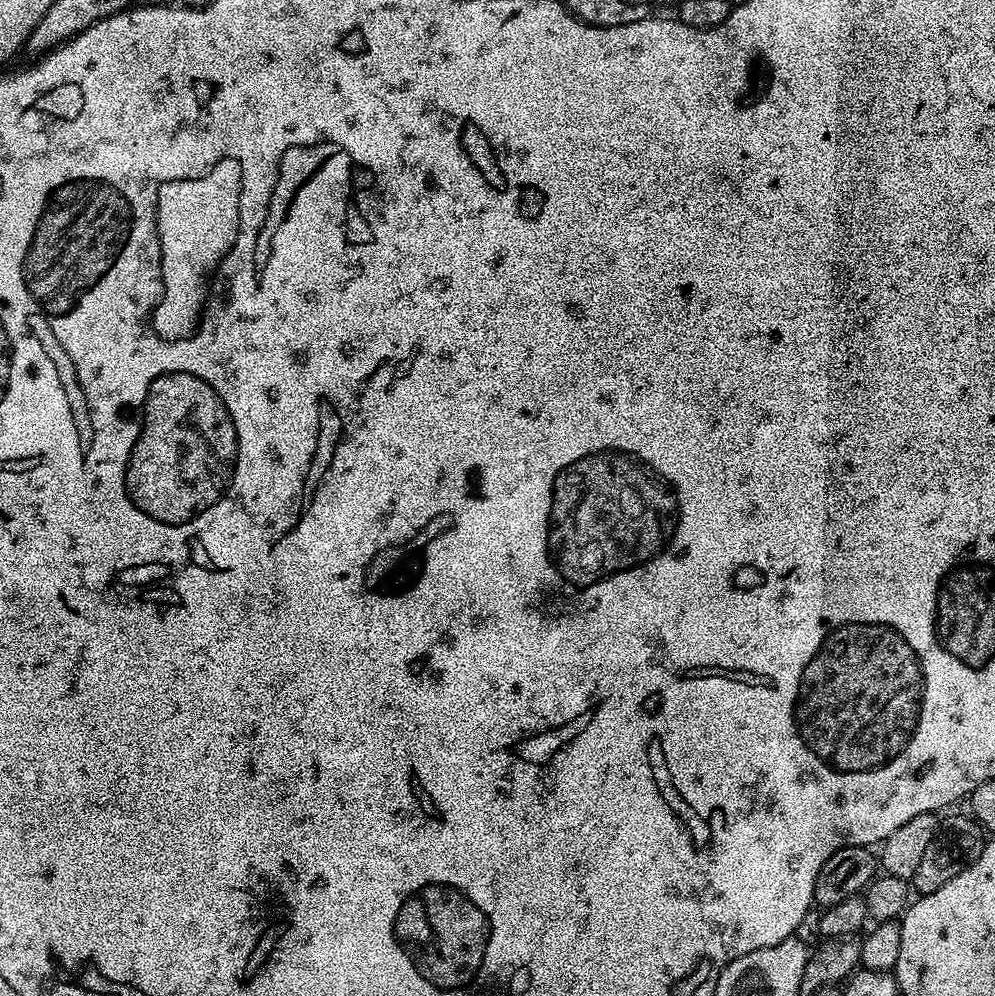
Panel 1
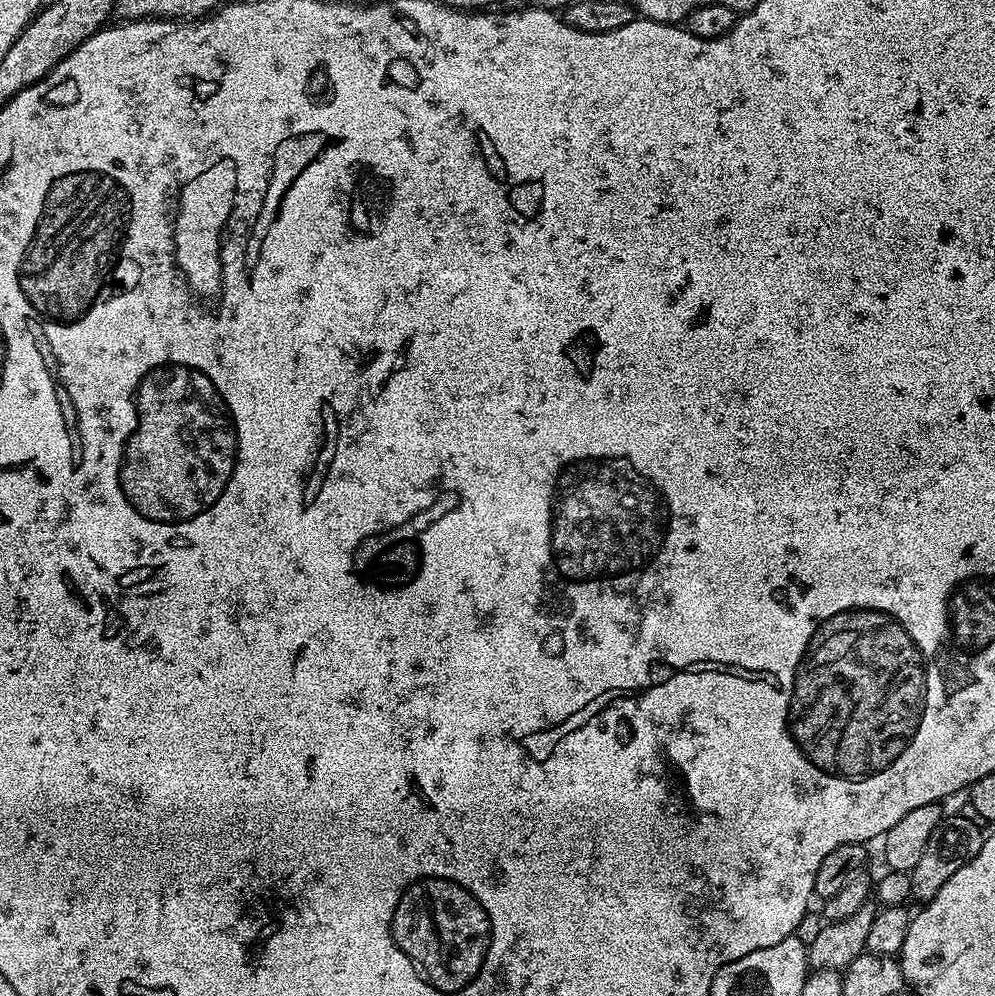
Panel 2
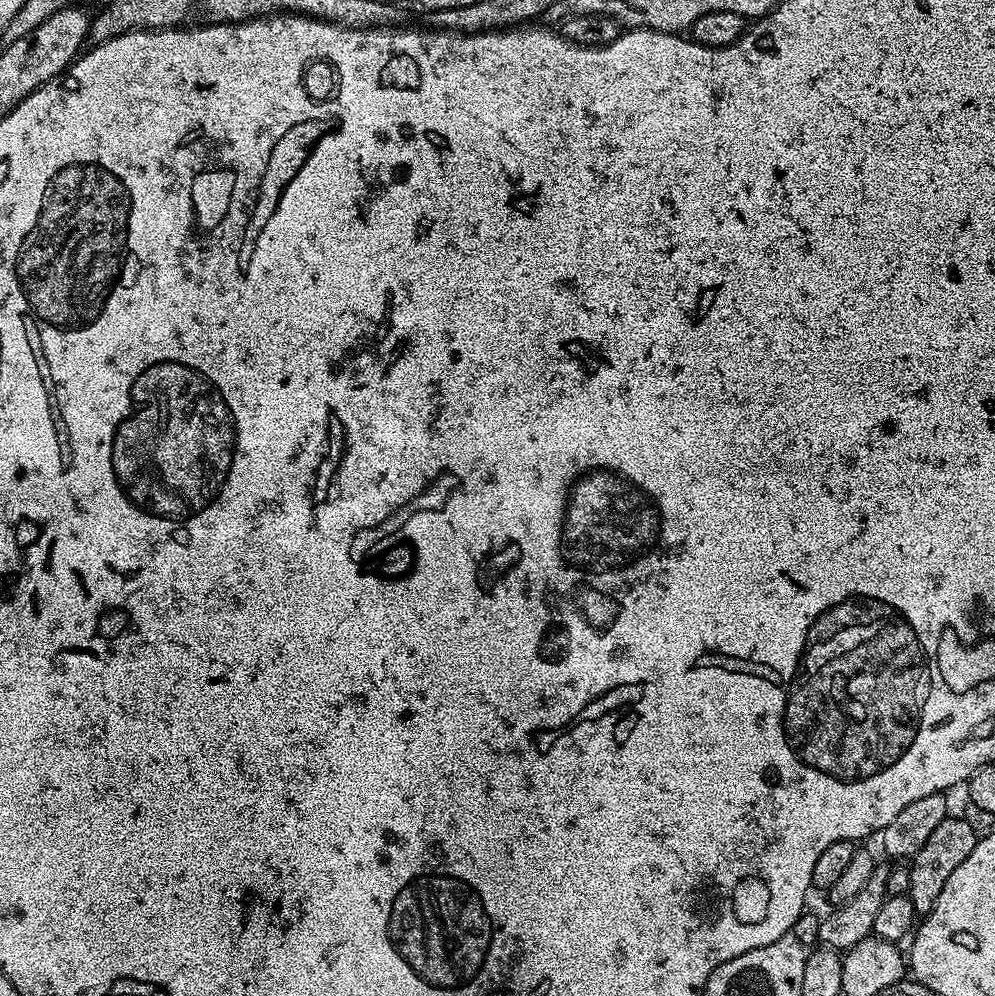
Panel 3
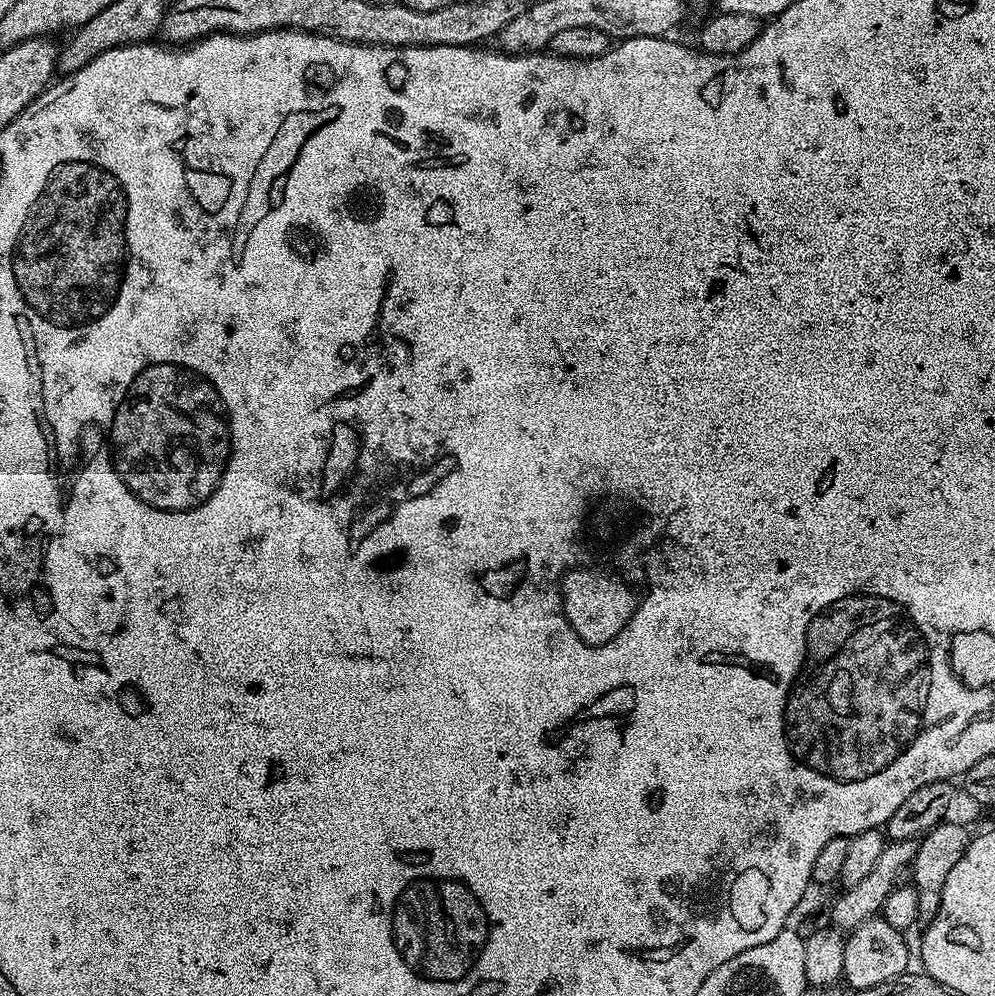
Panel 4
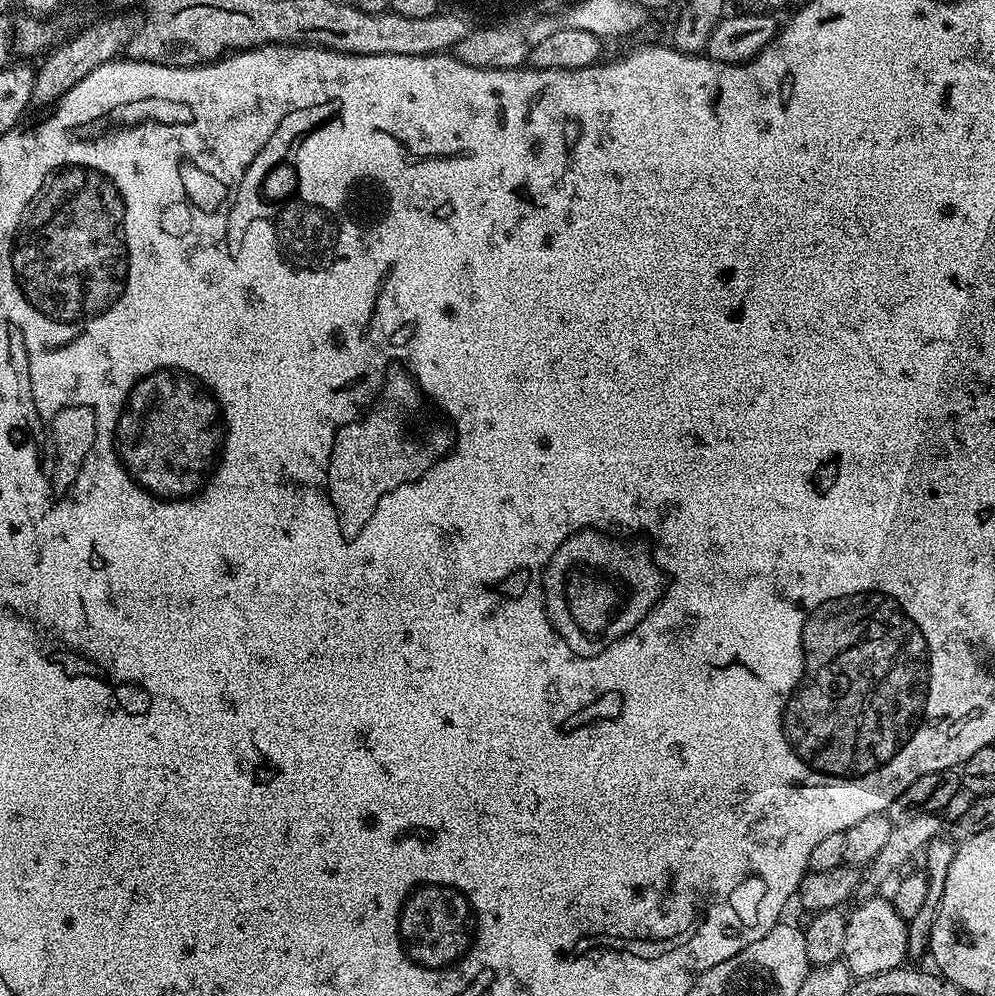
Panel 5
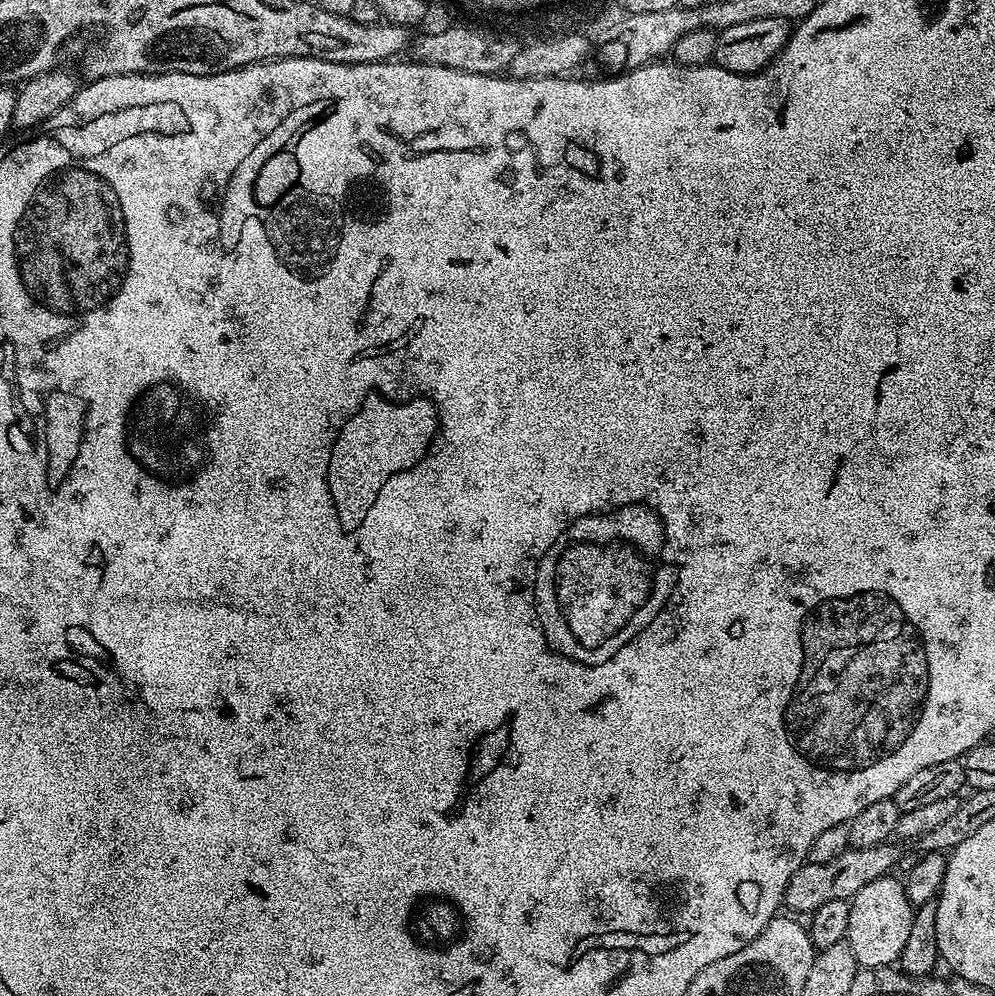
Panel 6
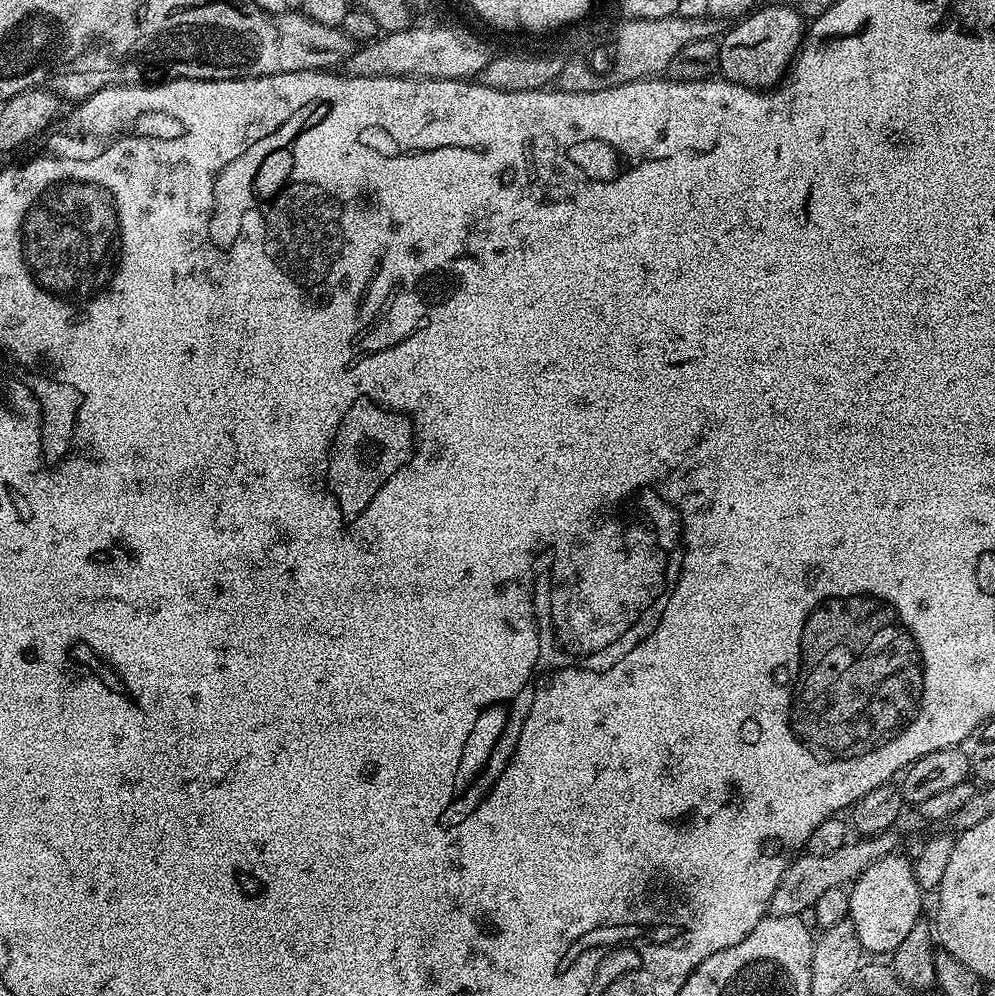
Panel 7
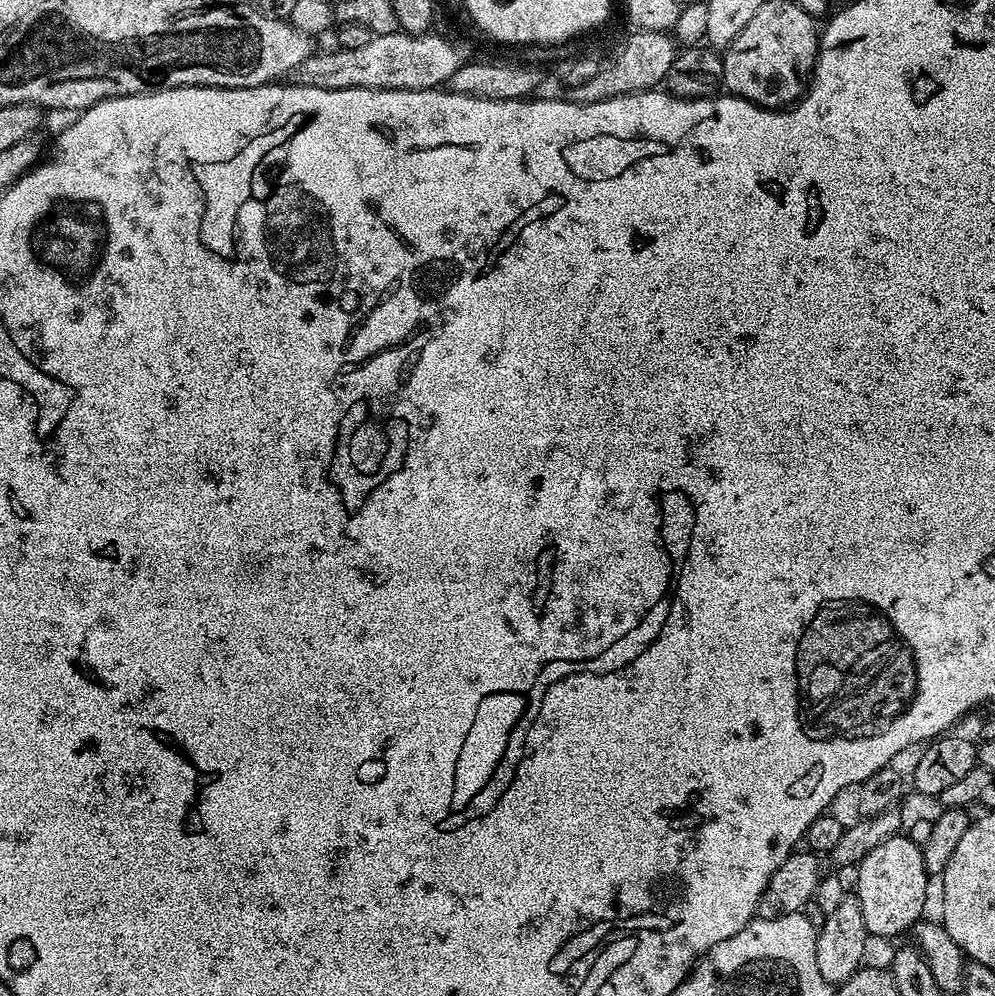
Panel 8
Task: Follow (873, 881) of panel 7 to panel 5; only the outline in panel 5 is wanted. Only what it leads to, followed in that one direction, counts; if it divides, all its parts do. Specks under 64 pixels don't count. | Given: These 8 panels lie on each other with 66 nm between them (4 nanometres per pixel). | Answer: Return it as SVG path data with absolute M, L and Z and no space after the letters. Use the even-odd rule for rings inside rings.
M876 894L863 901L861 908L847 913L846 946L843 963L847 964L853 977L863 978L886 974L901 967L909 959L908 955L908 921L898 914L891 899Z

